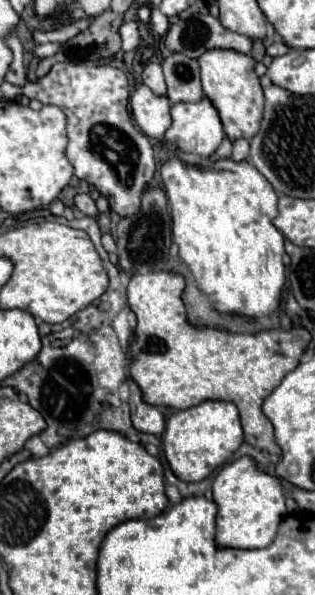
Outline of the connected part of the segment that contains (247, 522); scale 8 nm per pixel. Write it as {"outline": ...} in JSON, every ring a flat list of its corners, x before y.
{"outline":[[240,457,232,463,226,463,214,479,212,493,214,503,218,505,216,513,218,547,262,549,276,539,278,525,286,517,282,485,276,477,258,471,252,457]]}

